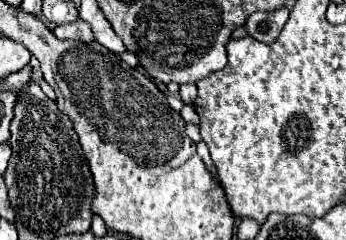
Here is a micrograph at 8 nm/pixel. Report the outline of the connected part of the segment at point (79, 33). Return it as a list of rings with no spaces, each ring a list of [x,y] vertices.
[[[76,20],[72,24],[60,24],[54,28],[56,38],[62,40],[78,40],[78,42],[94,42],[94,34],[92,28],[84,22],[84,20]]]

